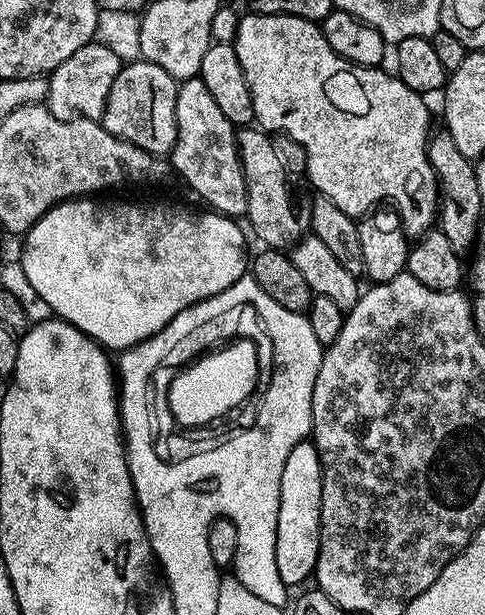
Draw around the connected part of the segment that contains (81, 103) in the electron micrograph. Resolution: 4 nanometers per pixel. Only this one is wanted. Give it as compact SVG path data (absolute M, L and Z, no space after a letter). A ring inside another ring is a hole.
M100 40L88 42L75 56L67 56L59 68L48 75L49 87L44 105L59 120L75 120L76 118L92 118L99 120L105 111L107 96L111 96L111 84L115 84L115 76L119 76L122 68L121 55L116 49L104 46Z

